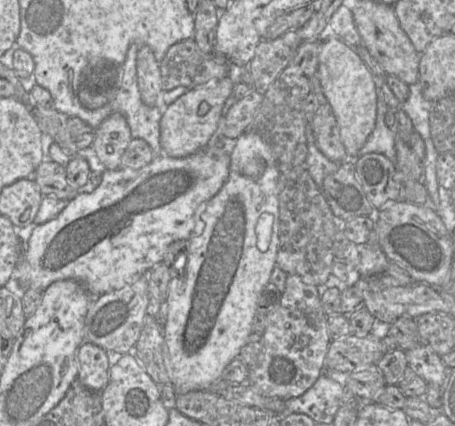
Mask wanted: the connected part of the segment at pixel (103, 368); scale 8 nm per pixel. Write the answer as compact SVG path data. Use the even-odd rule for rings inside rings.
M83 342L77 353L79 368L77 378L90 390L101 392L109 380L109 360L101 347Z

